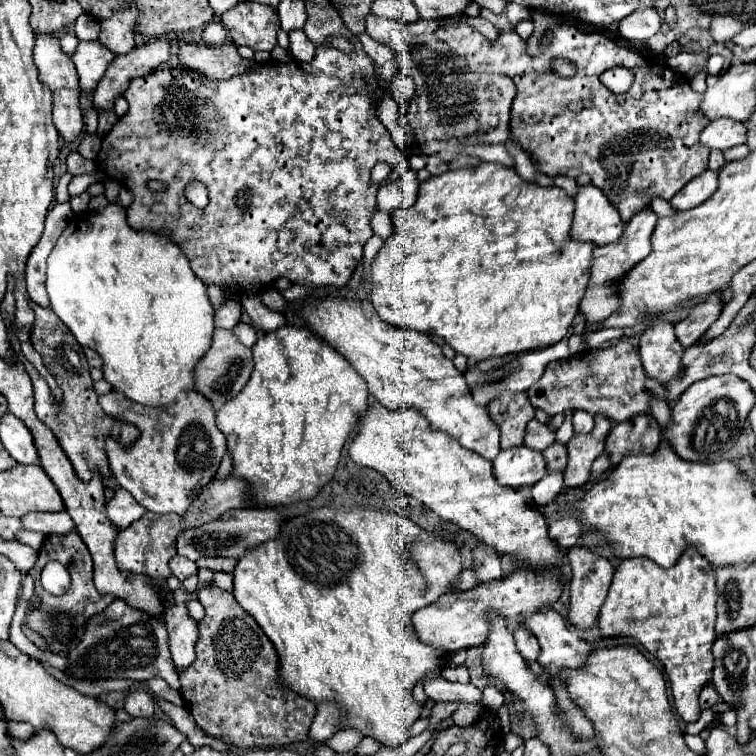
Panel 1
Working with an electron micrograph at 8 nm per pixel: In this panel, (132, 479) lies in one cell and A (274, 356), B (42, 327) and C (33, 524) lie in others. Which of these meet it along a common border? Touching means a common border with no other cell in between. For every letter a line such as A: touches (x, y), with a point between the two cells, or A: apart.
A: touches (224, 436)
B: touches (115, 439)
C: apart

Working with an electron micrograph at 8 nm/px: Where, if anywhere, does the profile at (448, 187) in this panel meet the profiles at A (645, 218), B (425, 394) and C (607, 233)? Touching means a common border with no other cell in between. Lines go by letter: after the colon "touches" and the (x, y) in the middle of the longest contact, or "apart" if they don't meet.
A: touches (589, 278)
B: touches (394, 324)
C: touches (571, 227)

